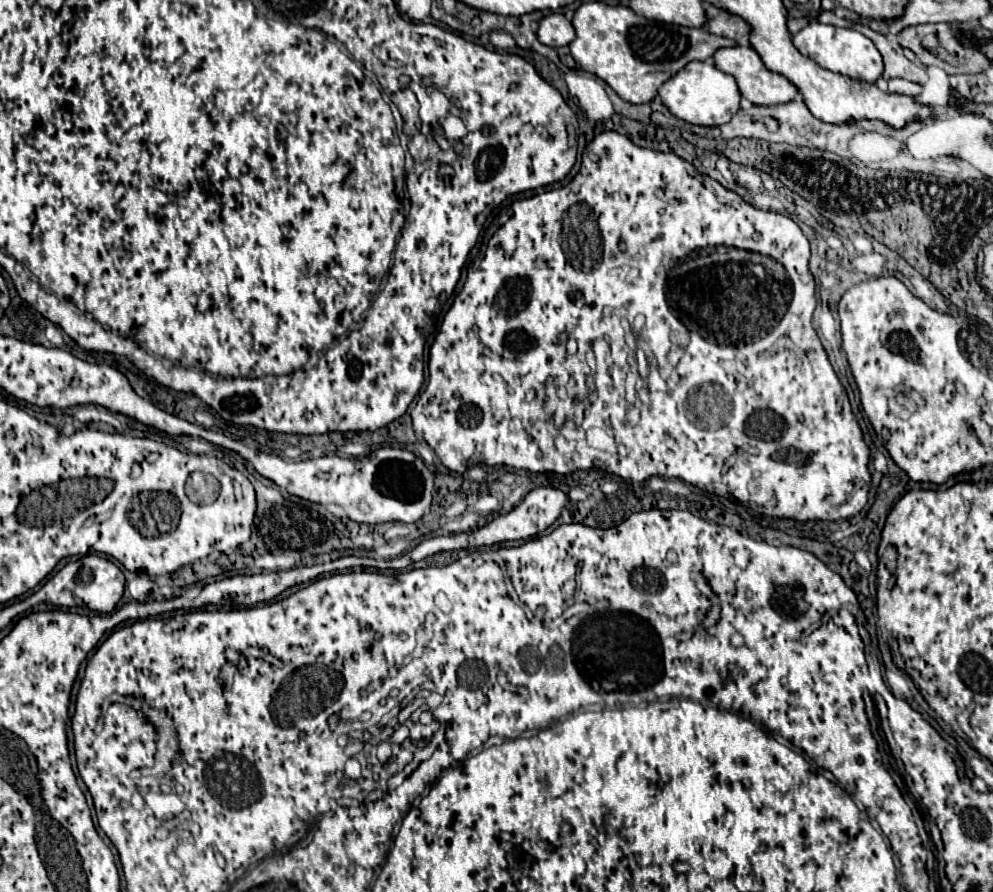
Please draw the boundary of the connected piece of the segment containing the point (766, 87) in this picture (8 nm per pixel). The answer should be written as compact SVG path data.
M741 45L741 47L727 47L727 49L719 49L715 53L715 67L721 69L723 73L729 73L735 77L739 91L745 99L749 99L755 105L781 105L785 101L793 101L793 97L799 95L797 87L783 75L773 73L765 67L765 63L761 61L759 53L749 47L749 45Z

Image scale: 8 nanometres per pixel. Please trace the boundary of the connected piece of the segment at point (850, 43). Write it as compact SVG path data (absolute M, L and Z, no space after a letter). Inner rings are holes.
M811 23L803 27L799 33L793 35L793 45L797 51L809 59L813 59L823 69L847 75L851 79L861 79L867 83L875 83L879 75L883 73L883 61L873 45L871 39L867 39L863 33L855 29L843 29L835 25L823 25L823 23Z

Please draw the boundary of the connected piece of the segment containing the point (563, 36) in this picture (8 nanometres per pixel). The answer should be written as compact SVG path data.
M553 13L553 15L547 15L545 19L541 19L537 37L543 45L549 45L549 47L557 49L557 47L569 45L573 41L575 29L573 29L571 21L565 15Z

